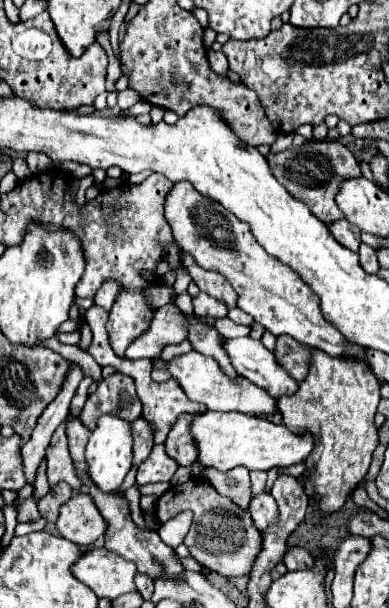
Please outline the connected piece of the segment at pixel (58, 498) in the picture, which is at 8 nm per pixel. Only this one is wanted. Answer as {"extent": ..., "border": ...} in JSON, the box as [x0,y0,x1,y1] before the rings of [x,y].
{"extent":[38,483,72,523],"border":[[[58,483],[58,485],[50,487],[50,491],[48,491],[42,499],[38,499],[38,511],[40,511],[40,515],[42,515],[46,521],[54,523],[54,519],[58,519],[60,507],[62,507],[70,497],[72,497],[72,487],[70,487],[68,483]]]}

